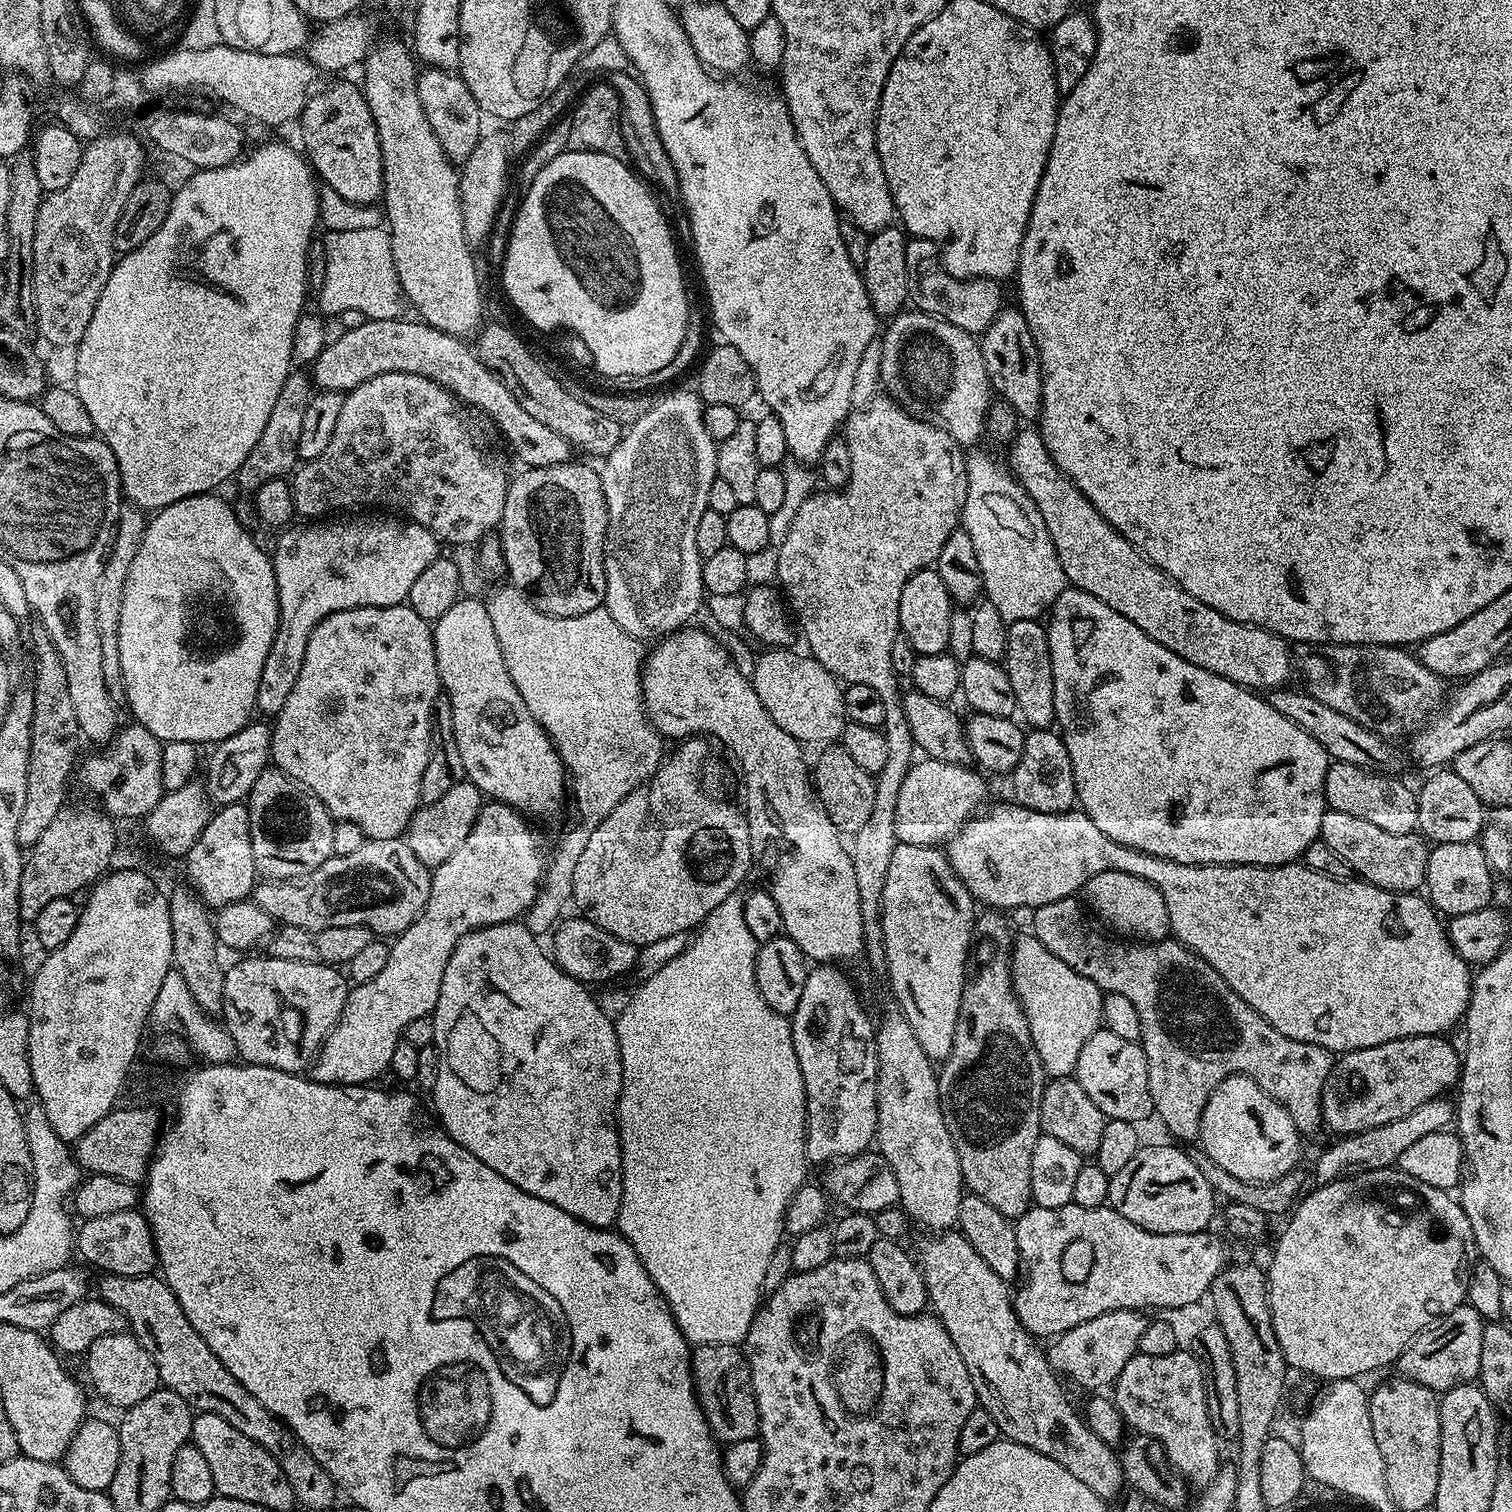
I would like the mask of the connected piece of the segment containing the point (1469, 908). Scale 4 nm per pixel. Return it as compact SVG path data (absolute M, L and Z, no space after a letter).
M1446 842L1435 845L1428 853L1426 896L1437 913L1448 918L1474 914L1474 910L1489 907L1494 900L1494 873L1479 843Z

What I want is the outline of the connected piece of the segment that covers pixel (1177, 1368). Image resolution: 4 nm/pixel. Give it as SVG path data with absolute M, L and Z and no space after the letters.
M1177 1350L1157 1356L1137 1352L1126 1362L1122 1374L1116 1379L1114 1391L1116 1391L1114 1393L1116 1408L1122 1414L1125 1425L1133 1433L1149 1436L1161 1444L1172 1467L1184 1477L1189 1485L1207 1486L1214 1479L1222 1463L1222 1457L1220 1457L1222 1444L1210 1422L1202 1366L1196 1361L1191 1351Z

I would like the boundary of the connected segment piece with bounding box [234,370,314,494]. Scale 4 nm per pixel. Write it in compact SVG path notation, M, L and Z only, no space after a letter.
M289 371L286 382L282 386L282 394L278 394L278 399L274 402L274 410L270 410L266 430L262 430L254 450L246 454L246 462L242 462L234 477L235 484L237 483L239 488L248 494L254 494L268 481L287 477L297 467L302 417L306 415L306 406L314 395L314 385L305 373L303 376L296 371Z

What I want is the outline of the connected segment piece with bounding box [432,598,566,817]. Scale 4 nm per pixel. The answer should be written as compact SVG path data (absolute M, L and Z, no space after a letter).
M461 598L457 600L454 606L450 606L450 610L446 610L446 614L442 614L440 620L435 621L432 633L432 641L436 647L440 687L443 695L447 696L450 702L450 714L454 722L454 742L458 742L458 754L462 754L464 775L467 779L471 780L474 786L478 786L480 793L485 797L491 798L493 801L508 804L516 809L517 812L527 814L529 817L548 816L551 812L558 811L560 803L566 800L566 773L564 771L564 764L560 761L560 756L556 752L556 747L552 744L552 739L544 732L544 727L533 718L530 710L526 710L526 702L522 702L522 694L518 694L518 686L514 686L514 682L508 676L508 667L504 661L500 645L496 643L494 622L490 622L487 603L483 599L476 599L480 598Z

